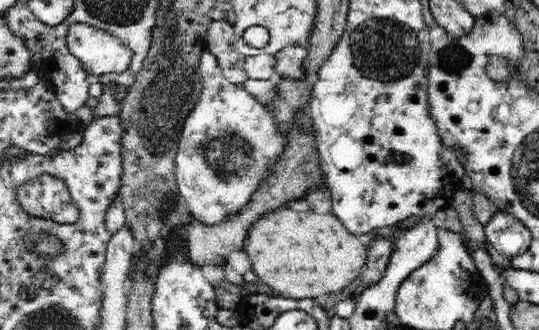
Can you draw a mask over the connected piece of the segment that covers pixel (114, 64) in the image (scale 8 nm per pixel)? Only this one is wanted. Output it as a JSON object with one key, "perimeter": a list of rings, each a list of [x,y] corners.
{"perimeter":[[[87,24],[69,27],[66,46],[69,53],[82,62],[84,71],[96,78],[107,73],[130,70],[134,55],[119,38]]]}

